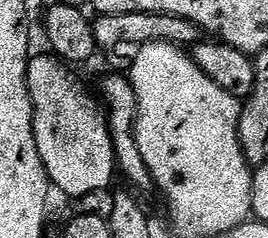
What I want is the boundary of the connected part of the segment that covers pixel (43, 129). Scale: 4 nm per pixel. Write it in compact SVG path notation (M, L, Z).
M51 53L33 54L29 58L28 89L34 141L51 186L68 195L88 195L91 191L106 190L118 168L105 108L72 71L75 70L69 64Z

